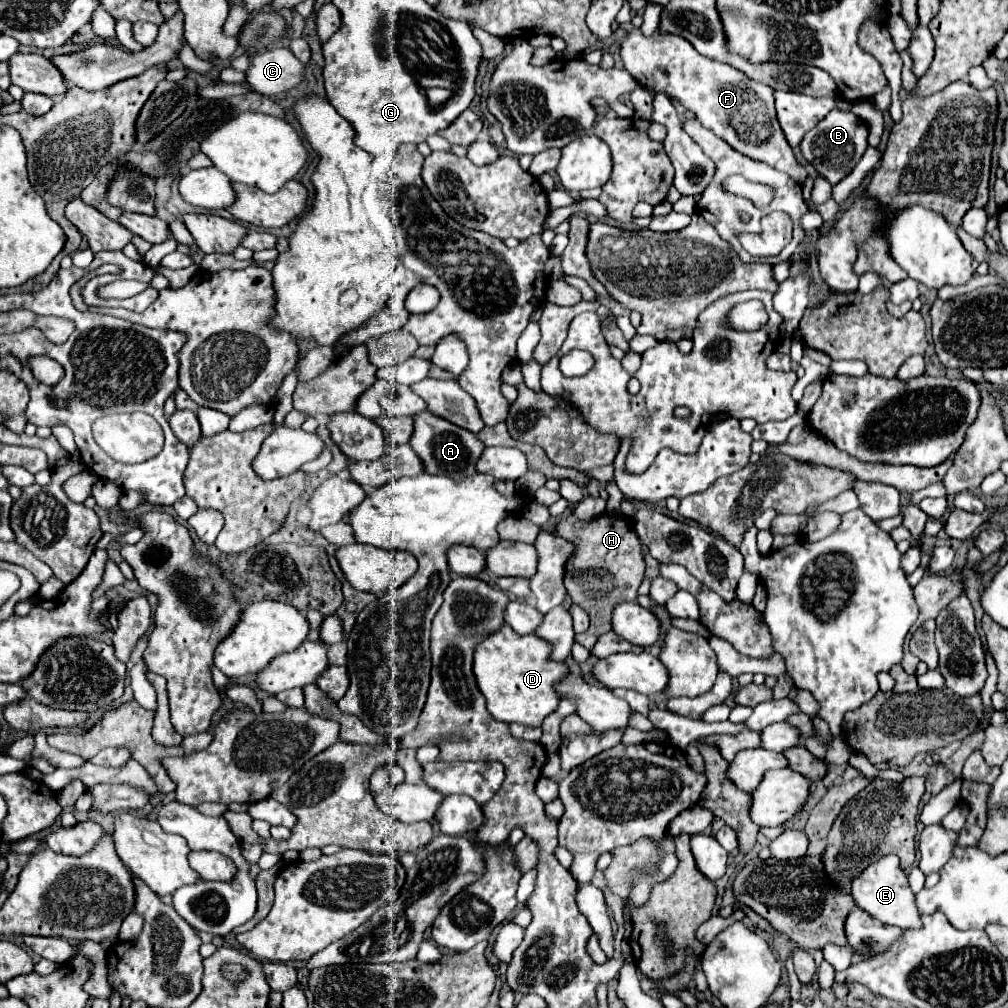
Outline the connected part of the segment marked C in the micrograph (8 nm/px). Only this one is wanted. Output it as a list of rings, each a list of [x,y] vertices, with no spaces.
[[[289,48],[261,50],[251,58],[251,66],[245,72],[245,82],[251,90],[263,96],[275,96],[299,84],[303,70],[305,66],[291,54]]]

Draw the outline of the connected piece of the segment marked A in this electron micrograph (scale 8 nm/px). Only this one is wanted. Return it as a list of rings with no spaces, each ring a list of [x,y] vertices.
[[[423,410],[423,414],[413,416],[413,434],[411,434],[409,444],[415,450],[415,454],[421,458],[423,470],[427,474],[443,474],[447,478],[455,478],[455,482],[457,480],[461,482],[463,478],[477,474],[475,464],[485,448],[483,442],[475,434],[447,422],[445,418],[431,414],[429,410]]]

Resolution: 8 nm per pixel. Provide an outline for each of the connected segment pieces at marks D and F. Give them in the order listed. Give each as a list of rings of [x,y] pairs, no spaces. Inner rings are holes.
[[[501,626],[495,634],[487,636],[479,646],[475,646],[473,674],[479,686],[479,692],[487,700],[487,712],[499,722],[519,722],[525,726],[539,728],[557,704],[559,698],[553,690],[553,684],[569,672],[567,664],[549,662],[547,654],[551,646],[529,634],[519,636],[511,630],[511,626]]]
[[[627,24],[625,30],[627,38],[621,44],[621,60],[625,70],[641,86],[653,88],[655,92],[667,92],[671,98],[677,98],[705,128],[723,138],[729,146],[733,146],[733,150],[789,174],[799,184],[805,182],[807,170],[795,158],[777,122],[771,86],[747,78],[733,66],[701,56],[687,40],[679,36],[655,34],[645,38],[641,30],[631,24]]]

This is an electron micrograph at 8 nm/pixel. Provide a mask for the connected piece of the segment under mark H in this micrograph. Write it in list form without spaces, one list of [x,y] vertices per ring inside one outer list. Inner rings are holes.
[[[603,514],[595,522],[577,520],[573,516],[563,518],[555,524],[555,536],[571,542],[575,550],[565,562],[565,588],[575,604],[579,604],[591,618],[587,632],[577,634],[575,638],[591,650],[591,644],[605,632],[611,630],[611,612],[621,602],[635,602],[637,588],[645,578],[645,562],[641,556],[641,542],[625,516]]]

